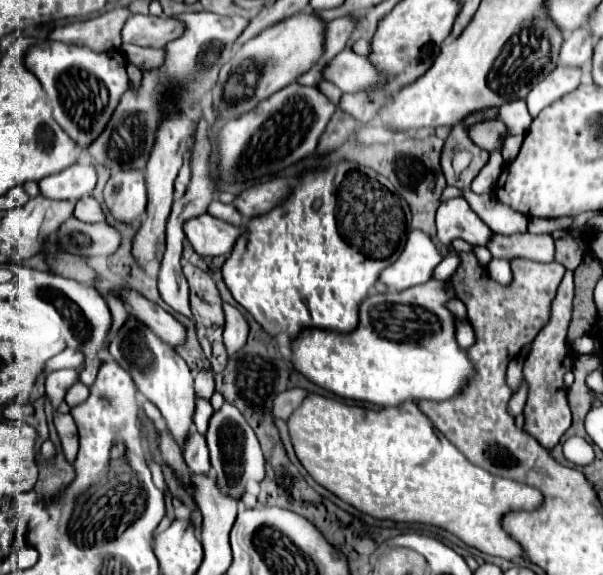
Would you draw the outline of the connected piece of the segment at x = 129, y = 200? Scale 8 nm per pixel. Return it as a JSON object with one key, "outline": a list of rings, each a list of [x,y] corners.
{"outline":[[[120,170],[104,188],[108,210],[122,222],[136,222],[146,210],[146,180],[140,170]]]}

